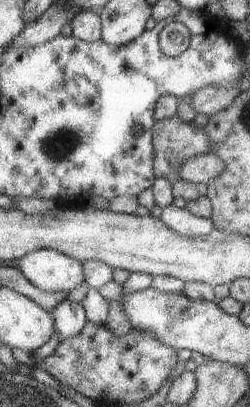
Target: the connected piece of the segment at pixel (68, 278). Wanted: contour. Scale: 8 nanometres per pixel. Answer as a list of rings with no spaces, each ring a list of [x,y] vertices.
[[[52,249],[31,252],[20,261],[22,272],[47,291],[72,291],[86,284],[85,262]]]

